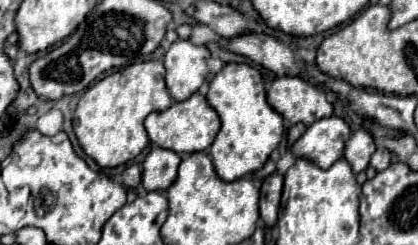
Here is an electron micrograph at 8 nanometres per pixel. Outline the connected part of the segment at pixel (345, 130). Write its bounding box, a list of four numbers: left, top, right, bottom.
[290,117,352,169]

